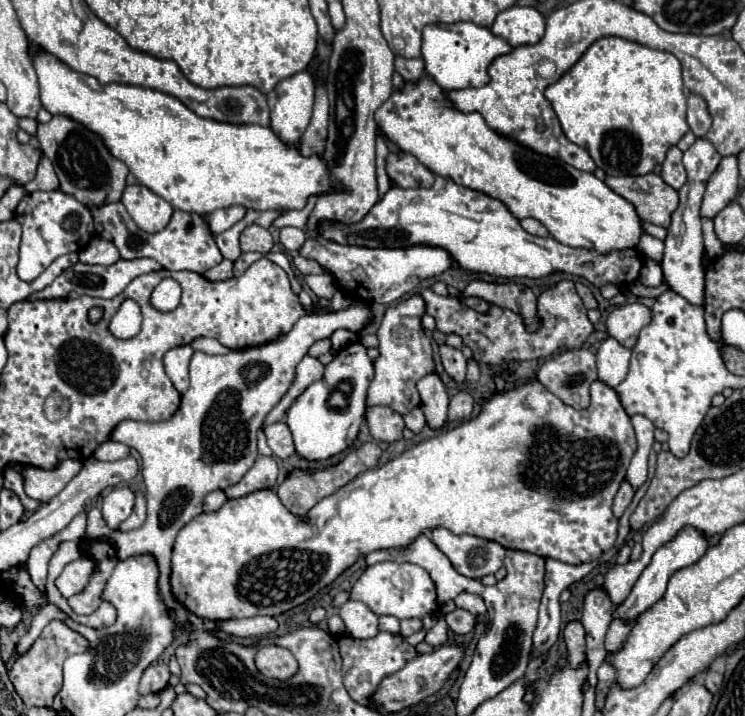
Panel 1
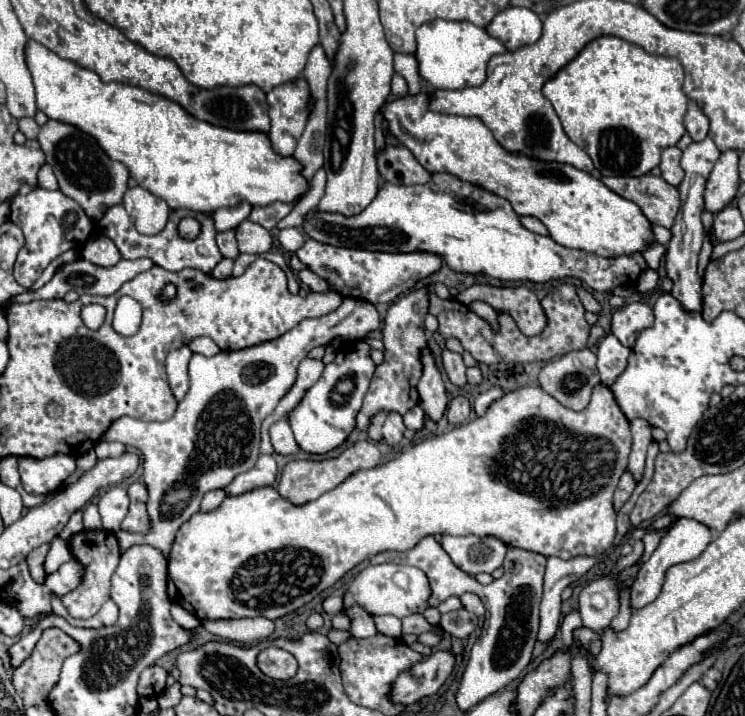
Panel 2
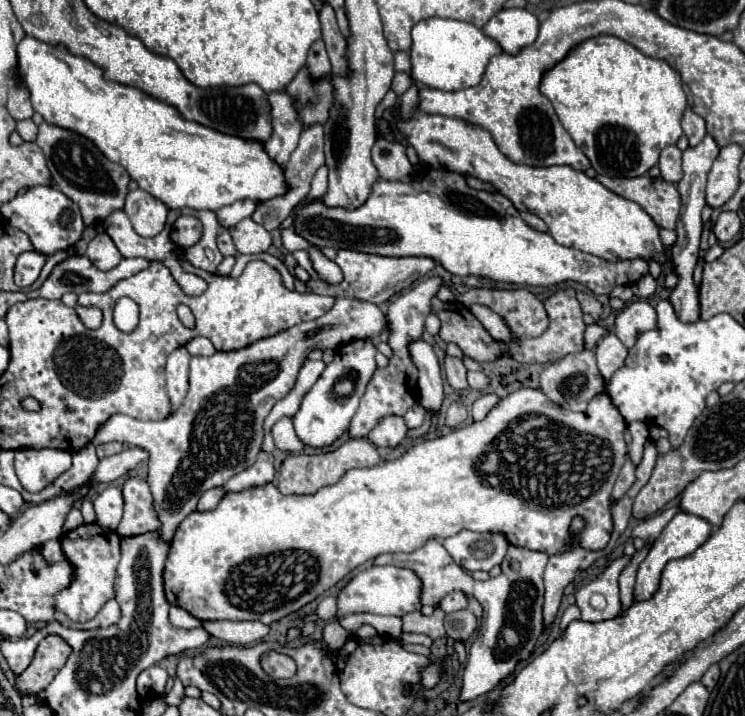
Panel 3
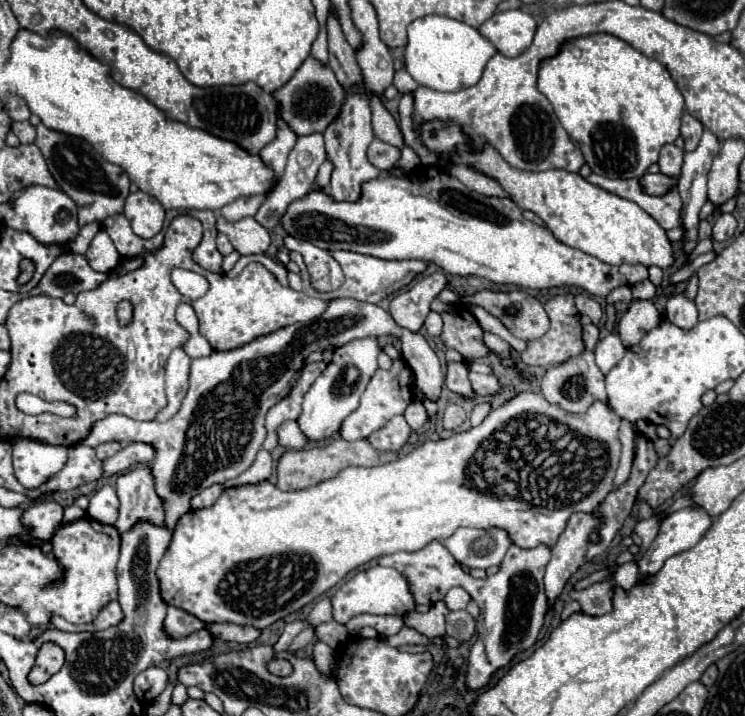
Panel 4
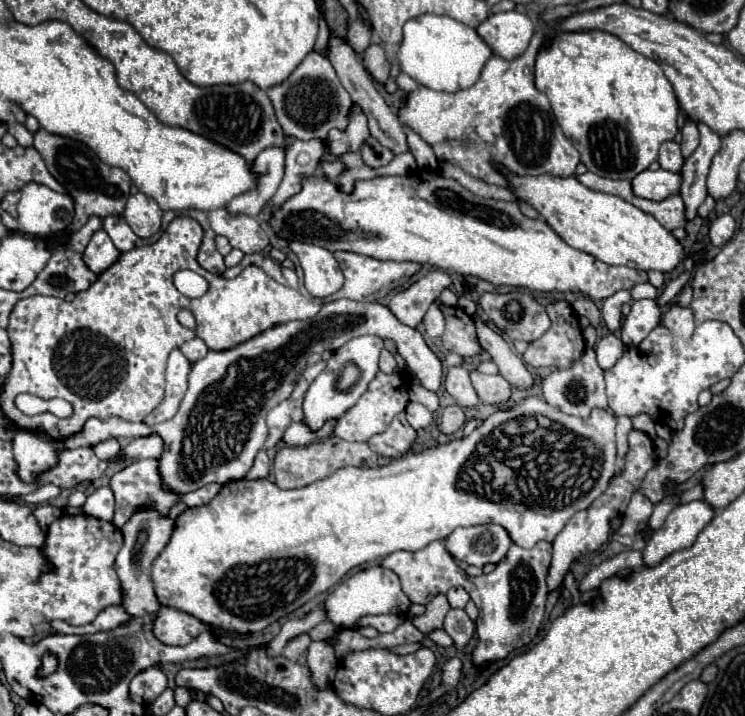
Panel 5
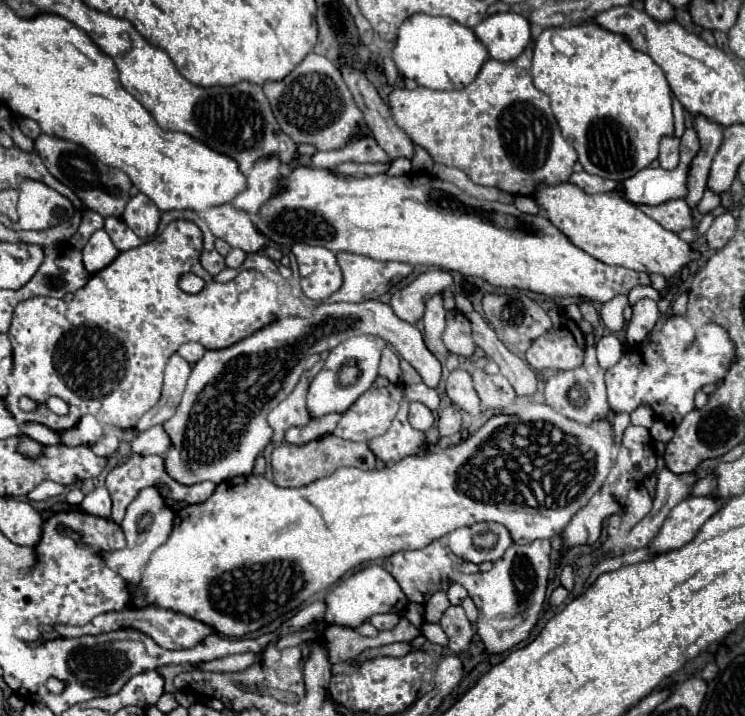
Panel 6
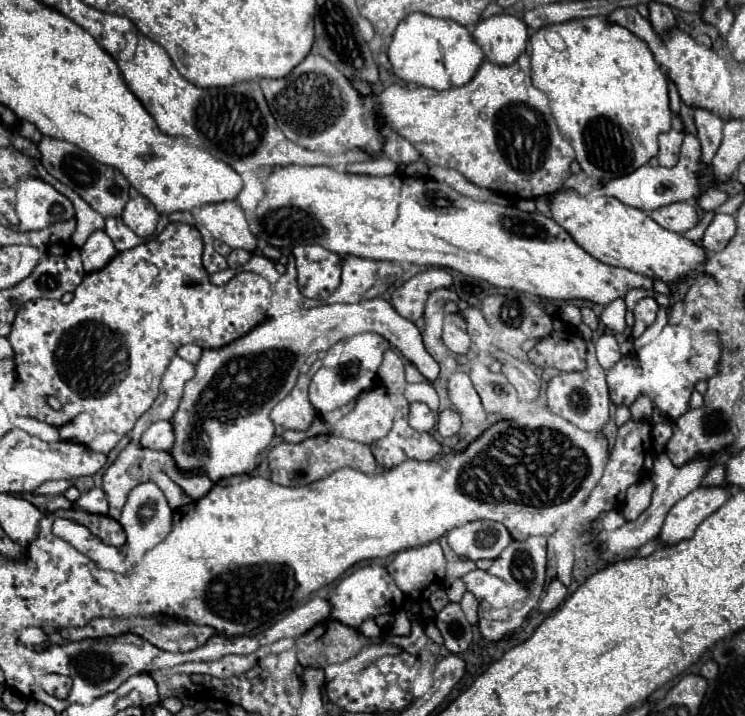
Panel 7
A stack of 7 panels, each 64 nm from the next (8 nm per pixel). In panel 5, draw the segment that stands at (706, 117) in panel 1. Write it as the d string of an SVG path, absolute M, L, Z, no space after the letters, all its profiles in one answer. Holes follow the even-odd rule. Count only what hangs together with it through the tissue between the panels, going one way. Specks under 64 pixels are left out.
M686 120L684 122L684 128L682 128L682 156L690 156L696 146L700 142L700 132L698 132L698 124L692 122L692 120Z

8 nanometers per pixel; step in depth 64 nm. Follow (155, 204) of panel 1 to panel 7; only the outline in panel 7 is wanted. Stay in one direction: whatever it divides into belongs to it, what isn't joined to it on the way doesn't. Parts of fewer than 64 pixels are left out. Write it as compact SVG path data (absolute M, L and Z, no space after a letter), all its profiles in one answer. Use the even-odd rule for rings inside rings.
M146 196L132 198L122 212L124 224L128 224L128 228L132 228L132 232L136 232L136 236L140 238L148 238L154 234L158 218L160 214Z

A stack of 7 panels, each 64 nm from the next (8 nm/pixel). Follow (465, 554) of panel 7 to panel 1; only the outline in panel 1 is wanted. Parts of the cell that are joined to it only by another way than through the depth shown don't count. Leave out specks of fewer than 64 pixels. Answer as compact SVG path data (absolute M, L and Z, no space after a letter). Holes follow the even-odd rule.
M438 526L430 534L432 542L442 550L458 574L468 578L484 578L488 574L496 574L502 568L502 558L506 548L498 542L482 540L470 534L452 534L448 528Z

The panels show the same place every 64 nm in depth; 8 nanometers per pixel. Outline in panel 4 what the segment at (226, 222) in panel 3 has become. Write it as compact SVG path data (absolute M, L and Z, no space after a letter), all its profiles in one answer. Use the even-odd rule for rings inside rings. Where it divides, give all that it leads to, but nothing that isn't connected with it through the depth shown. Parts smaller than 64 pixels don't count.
M250 196L250 198L238 198L230 204L226 204L220 214L228 220L228 222L236 222L240 218L246 218L246 216L254 216L260 208L260 204L264 202L266 196Z

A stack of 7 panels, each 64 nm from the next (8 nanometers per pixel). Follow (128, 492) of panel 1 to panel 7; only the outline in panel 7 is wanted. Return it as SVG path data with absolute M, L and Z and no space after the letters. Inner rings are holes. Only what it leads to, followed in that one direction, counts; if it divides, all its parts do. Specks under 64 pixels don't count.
M92 488L90 492L82 494L80 500L76 502L76 506L84 512L92 512L92 514L108 514L108 500L102 488Z

